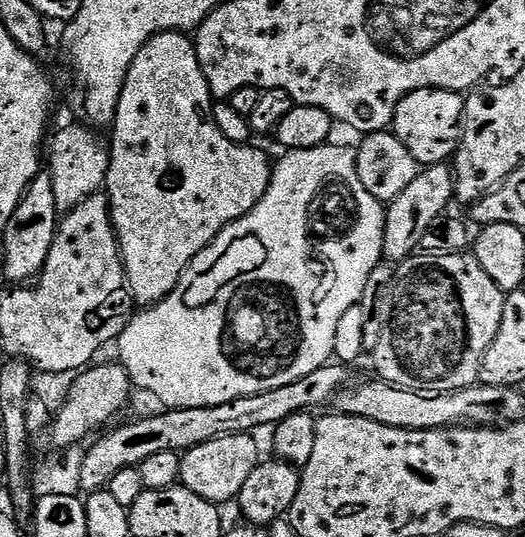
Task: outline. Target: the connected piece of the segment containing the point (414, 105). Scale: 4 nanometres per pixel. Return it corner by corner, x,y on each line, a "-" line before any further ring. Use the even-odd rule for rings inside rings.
417,89
397,105
391,122
393,133
423,167
435,167
439,163
447,163
459,148
463,101
464,96
457,91

